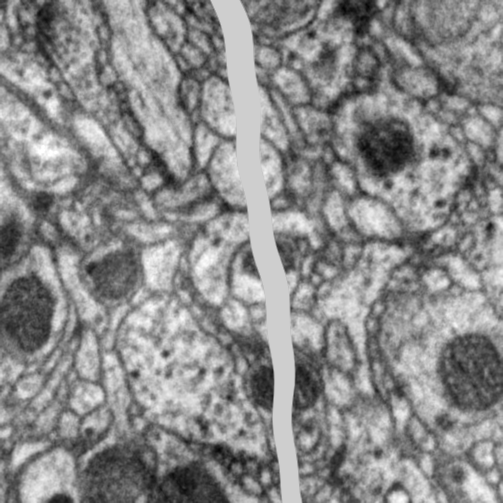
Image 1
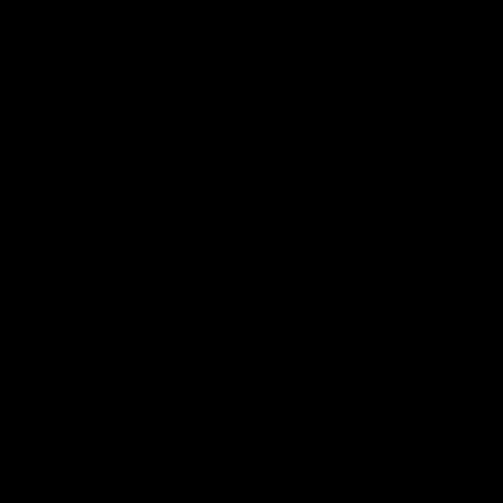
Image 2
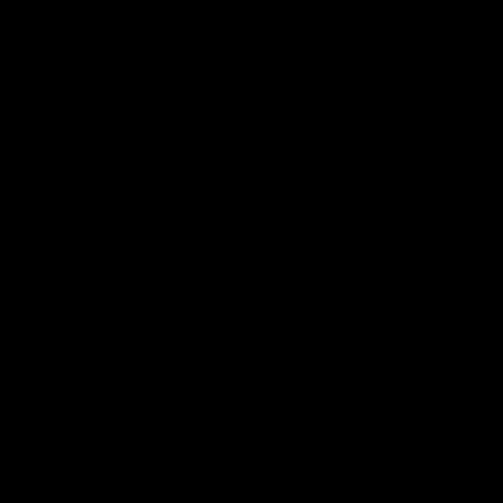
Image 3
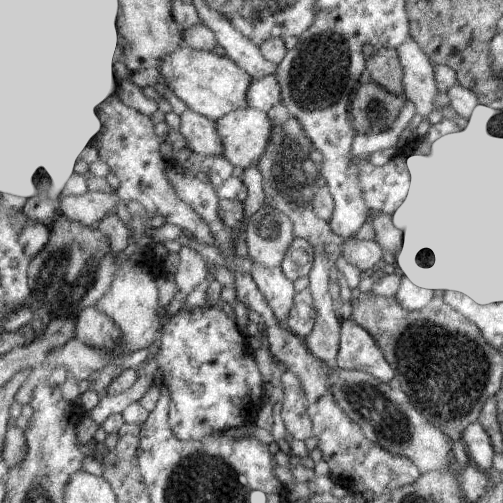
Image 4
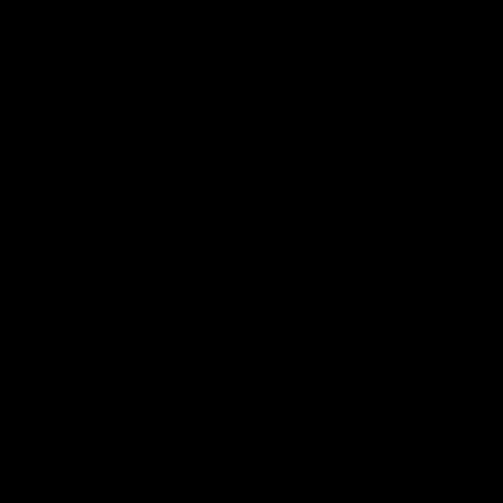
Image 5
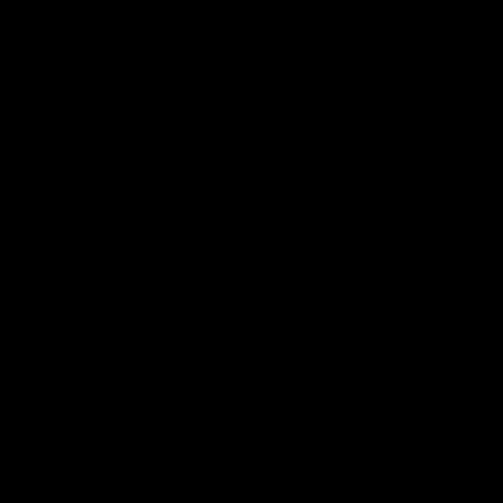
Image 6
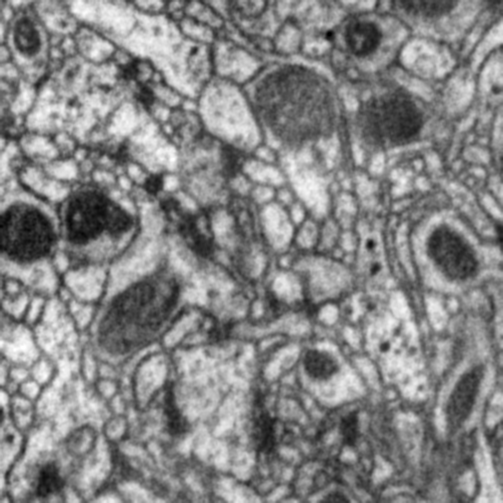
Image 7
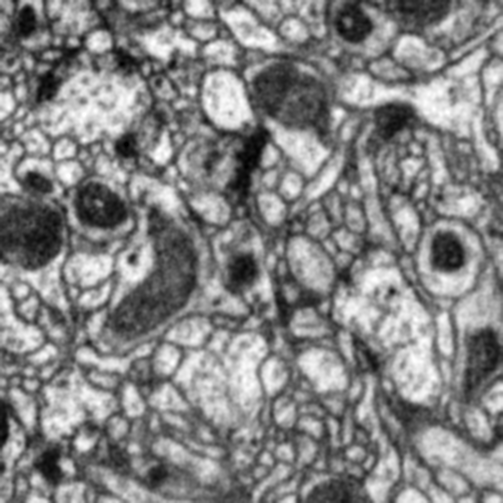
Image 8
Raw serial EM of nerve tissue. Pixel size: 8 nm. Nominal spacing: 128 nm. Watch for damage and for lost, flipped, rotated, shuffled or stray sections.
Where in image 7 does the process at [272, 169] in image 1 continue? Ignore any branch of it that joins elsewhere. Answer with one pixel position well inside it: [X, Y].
[224, 109]

